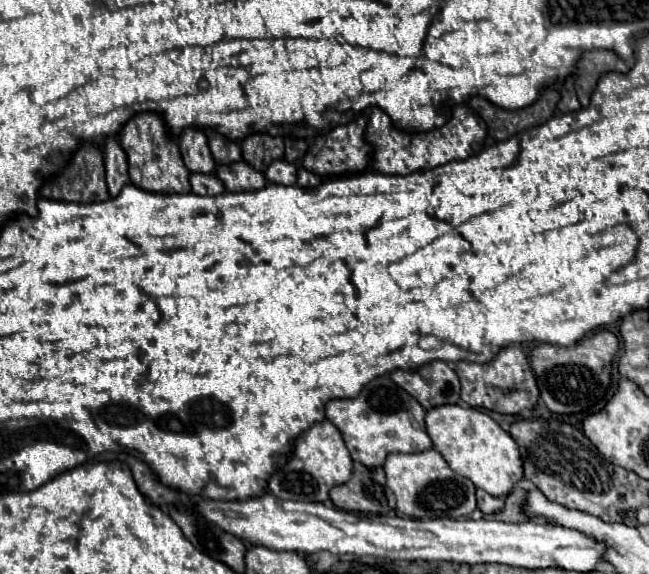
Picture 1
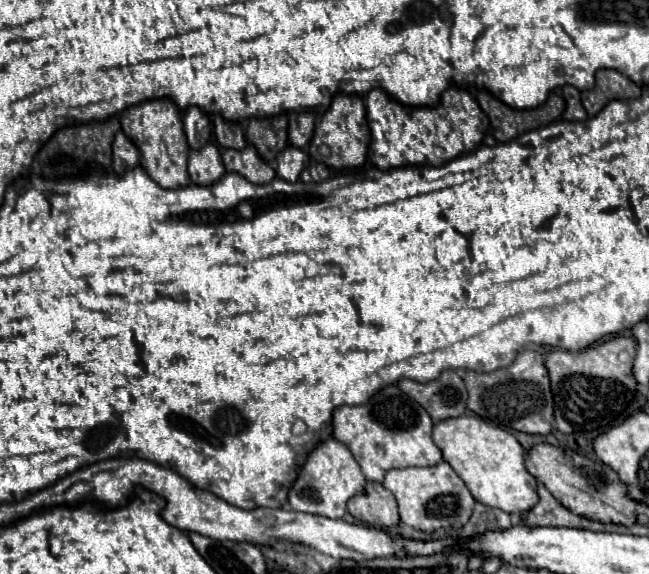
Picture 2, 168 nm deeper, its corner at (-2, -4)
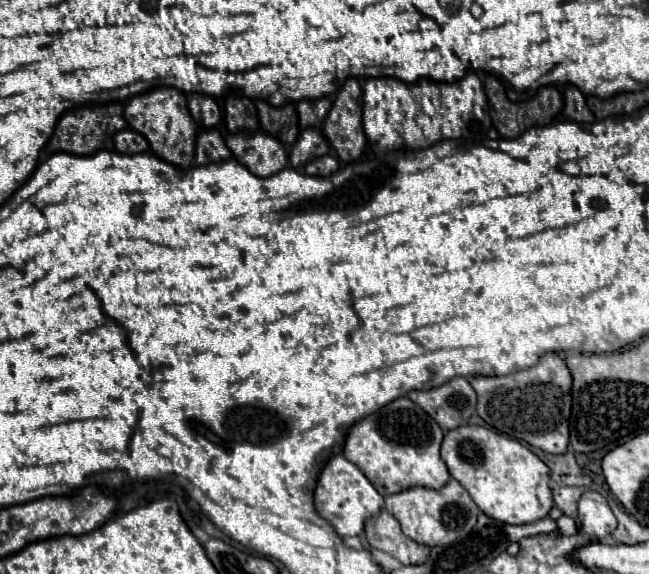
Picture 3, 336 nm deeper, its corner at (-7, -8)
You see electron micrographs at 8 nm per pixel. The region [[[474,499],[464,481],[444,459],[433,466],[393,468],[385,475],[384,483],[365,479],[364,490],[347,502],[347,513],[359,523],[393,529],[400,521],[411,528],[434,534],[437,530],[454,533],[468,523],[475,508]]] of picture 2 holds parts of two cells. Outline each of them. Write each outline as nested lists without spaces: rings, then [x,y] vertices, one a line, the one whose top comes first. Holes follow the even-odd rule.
[[[444,459],[433,466],[388,470],[383,485],[396,497],[400,521],[428,534],[434,534],[437,530],[461,531],[473,514],[477,502],[464,481]]]
[[[365,479],[364,490],[347,502],[347,513],[359,523],[393,529],[399,522],[398,504],[383,483]]]

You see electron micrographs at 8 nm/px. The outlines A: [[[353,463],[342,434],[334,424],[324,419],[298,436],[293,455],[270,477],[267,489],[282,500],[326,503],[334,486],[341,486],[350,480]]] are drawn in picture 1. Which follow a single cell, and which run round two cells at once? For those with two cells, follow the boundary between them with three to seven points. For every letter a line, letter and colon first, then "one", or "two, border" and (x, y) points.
A: one

